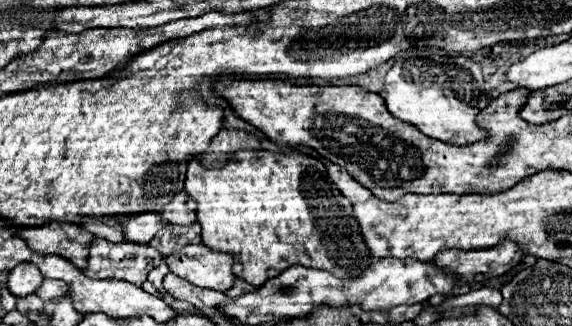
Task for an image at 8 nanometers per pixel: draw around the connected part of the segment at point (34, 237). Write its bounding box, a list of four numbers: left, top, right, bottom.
[20,222,96,268]

